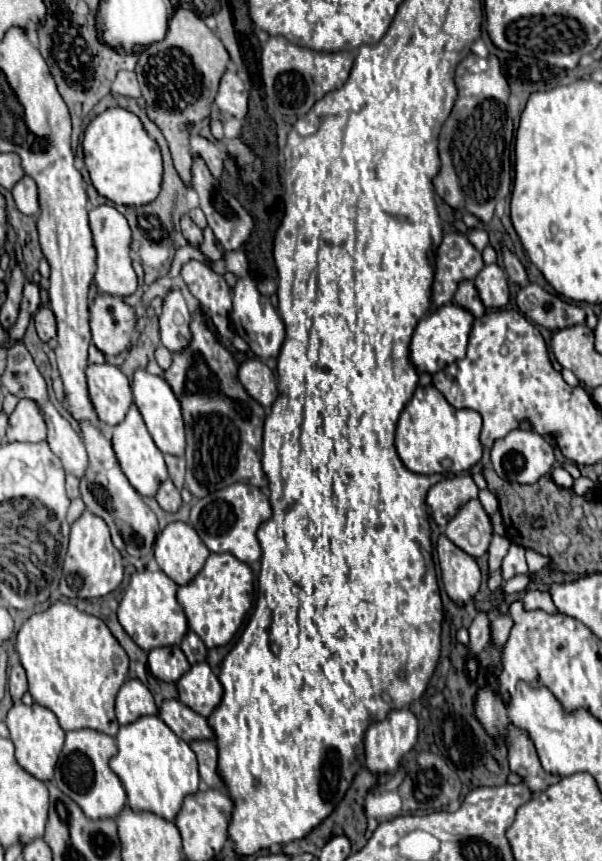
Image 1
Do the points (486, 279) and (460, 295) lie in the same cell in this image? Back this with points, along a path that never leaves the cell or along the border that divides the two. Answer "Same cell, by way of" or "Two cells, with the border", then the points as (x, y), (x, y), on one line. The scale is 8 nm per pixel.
Two cells, with the border (474, 281), (474, 285), (476, 286), (477, 292), (479, 293), (479, 298), (481, 298), (481, 302), (483, 302), (487, 310)

